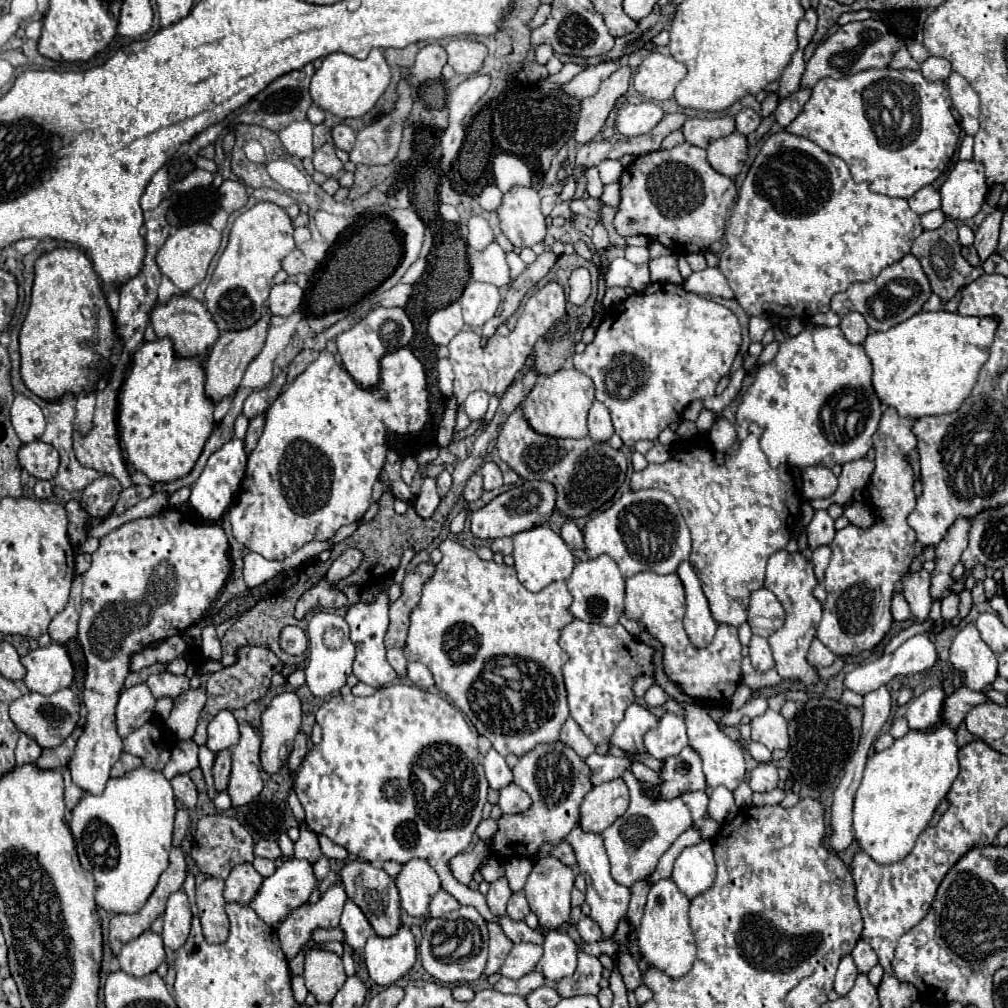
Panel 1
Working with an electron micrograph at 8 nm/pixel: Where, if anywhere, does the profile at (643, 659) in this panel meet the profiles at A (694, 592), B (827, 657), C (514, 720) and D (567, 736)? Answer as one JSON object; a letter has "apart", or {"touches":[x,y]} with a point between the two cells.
{"A":"apart","B":"apart","C":{"touches":[564,663]},"D":{"touches":[582,730]}}

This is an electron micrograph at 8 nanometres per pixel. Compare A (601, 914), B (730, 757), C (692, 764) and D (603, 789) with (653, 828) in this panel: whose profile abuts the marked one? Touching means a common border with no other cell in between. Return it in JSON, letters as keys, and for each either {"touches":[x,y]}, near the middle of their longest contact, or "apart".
{"A":{"touches":[609,864]},"B":"apart","C":{"touches":[664,800]},"D":{"touches":[626,808]}}

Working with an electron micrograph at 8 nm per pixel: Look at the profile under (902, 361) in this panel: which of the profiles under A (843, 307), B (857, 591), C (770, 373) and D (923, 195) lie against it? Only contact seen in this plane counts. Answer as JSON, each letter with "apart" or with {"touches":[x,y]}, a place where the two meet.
{"A":{"touches":[897,323]},"B":{"touches":[898,412]},"C":{"touches":[871,377]},"D":"apart"}

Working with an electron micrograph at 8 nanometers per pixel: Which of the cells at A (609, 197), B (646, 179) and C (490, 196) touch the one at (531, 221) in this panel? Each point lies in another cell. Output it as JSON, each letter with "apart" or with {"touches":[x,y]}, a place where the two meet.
{"A":"apart","B":"apart","C":{"touches":[500,202]}}

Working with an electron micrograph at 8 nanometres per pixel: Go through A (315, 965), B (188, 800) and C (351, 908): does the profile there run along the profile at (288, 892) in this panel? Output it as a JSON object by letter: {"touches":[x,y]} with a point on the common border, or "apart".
{"A":"apart","B":"apart","C":"apart"}

